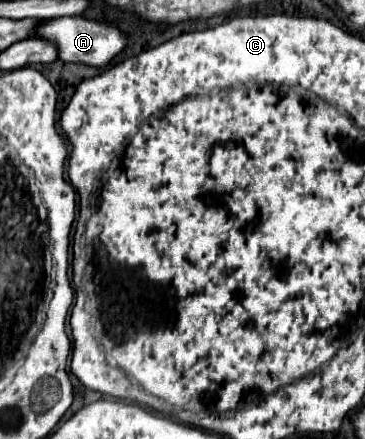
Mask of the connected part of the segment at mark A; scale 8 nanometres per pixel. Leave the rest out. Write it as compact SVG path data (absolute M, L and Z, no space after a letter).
M61 17L43 23L35 35L53 41L59 47L59 59L65 63L85 63L91 67L105 67L127 47L127 35L115 25L91 21L85 17Z

